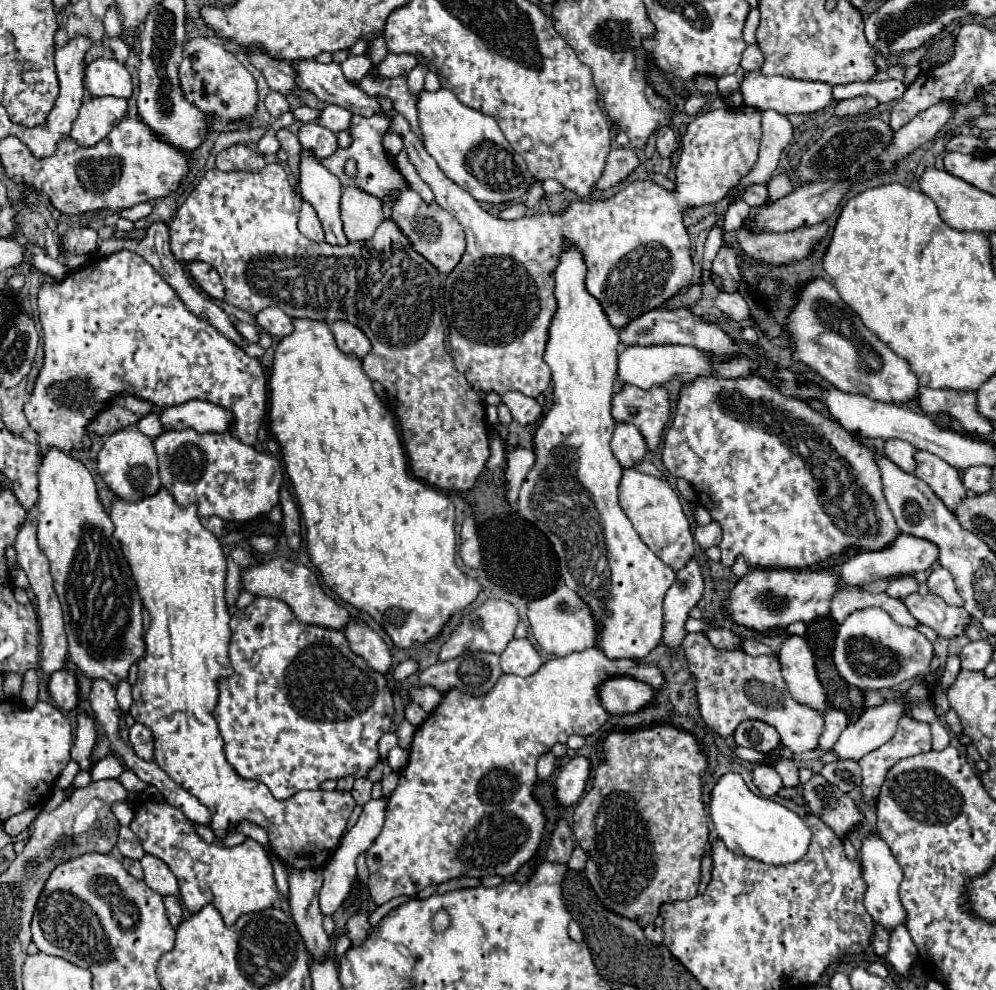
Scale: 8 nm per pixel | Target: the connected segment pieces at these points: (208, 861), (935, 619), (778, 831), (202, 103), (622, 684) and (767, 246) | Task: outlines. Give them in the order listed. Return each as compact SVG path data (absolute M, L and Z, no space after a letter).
M146 799L136 807L130 829L140 837L144 851L162 859L176 875L180 899L190 913L198 913L204 905L212 903L224 923L234 925L240 915L268 909L278 899L272 863L264 847L254 839L246 839L242 845L228 849L210 845L198 837L194 823L180 809L154 799Z
M912 593L904 597L902 603L920 625L932 627L940 637L946 639L962 635L964 627L972 621L962 607L950 607L938 595L928 593L922 597L920 593Z
M736 773L724 775L714 785L710 817L716 825L718 837L736 855L746 855L766 865L786 865L800 861L808 853L812 833L804 819L780 803L754 795Z
M194 37L192 41L188 41L178 73L186 101L202 109L202 113L234 123L250 117L258 105L254 77L230 51L226 51L224 43L216 37Z
M612 675L598 685L598 695L602 707L612 715L634 713L652 701L652 687L630 677Z
M818 223L810 229L794 229L786 233L750 233L750 229L740 227L736 237L744 253L750 257L770 265L790 265L806 259L826 233L828 225Z

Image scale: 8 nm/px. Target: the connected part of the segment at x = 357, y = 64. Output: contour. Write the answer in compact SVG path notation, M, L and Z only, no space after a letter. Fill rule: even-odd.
M350 55L344 63L342 63L342 71L344 71L344 77L346 81L350 81L352 85L358 85L360 79L368 73L368 69L372 67L372 61L366 57L366 55Z

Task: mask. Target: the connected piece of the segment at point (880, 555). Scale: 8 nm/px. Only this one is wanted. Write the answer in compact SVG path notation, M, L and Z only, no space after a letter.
M898 535L896 541L882 551L874 551L874 553L856 553L854 557L850 557L838 573L838 581L842 587L862 587L868 585L872 581L884 579L884 577L892 577L898 573L918 573L918 571L926 571L932 567L932 563L938 557L938 549L936 545L932 545L926 539L918 539L912 535Z

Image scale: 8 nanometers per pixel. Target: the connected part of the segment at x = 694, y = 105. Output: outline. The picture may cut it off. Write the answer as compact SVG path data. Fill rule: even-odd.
M692 95L692 97L688 97L688 101L686 101L686 105L684 105L684 111L686 111L688 115L696 115L696 113L702 111L702 107L706 105L706 101L708 101L706 95Z

